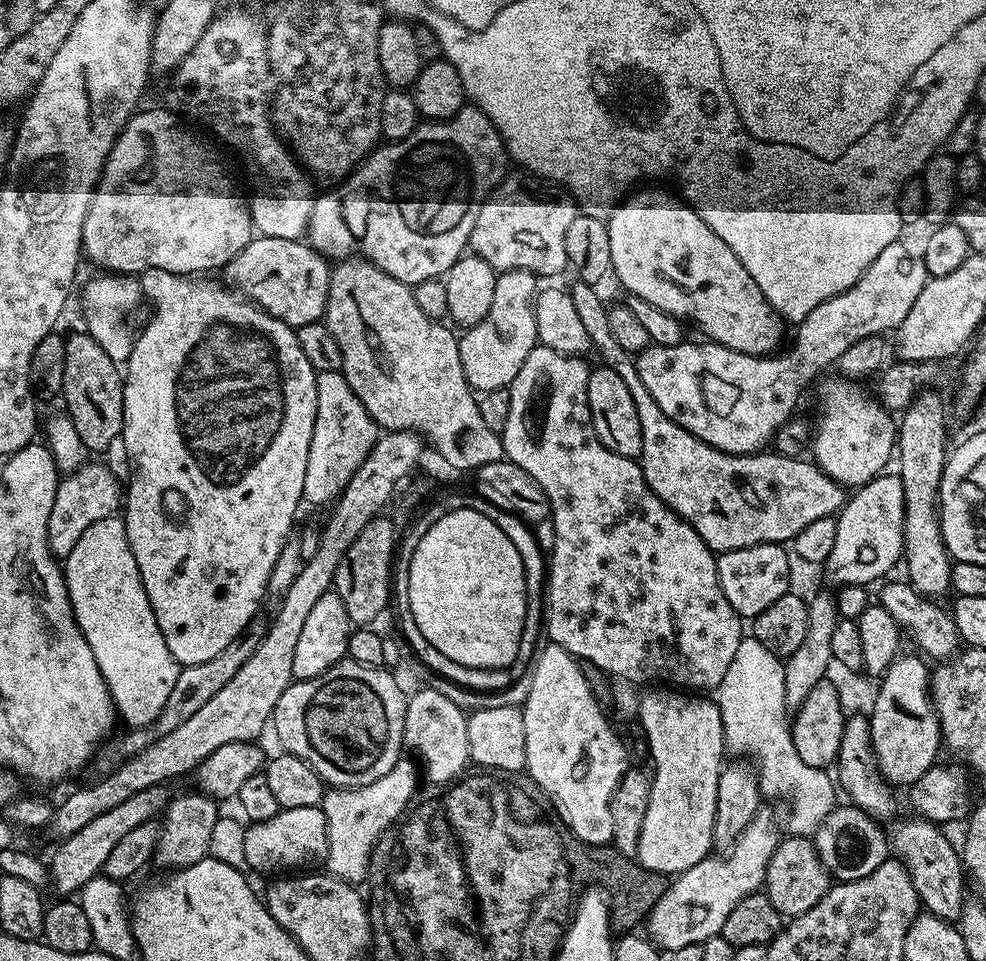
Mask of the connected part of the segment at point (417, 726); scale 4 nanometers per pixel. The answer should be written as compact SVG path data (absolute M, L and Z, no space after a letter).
M436 686L407 697L404 705L404 742L420 755L419 763L423 775L424 772L428 775L428 784L450 784L467 769L464 767L469 767L468 716Z

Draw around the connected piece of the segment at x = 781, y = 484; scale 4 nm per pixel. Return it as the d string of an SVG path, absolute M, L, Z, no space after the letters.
M576 280L573 285L567 291L574 302L574 310L582 321L582 330L586 330L592 348L600 351L600 356L604 359L601 361L612 368L614 374L622 378L622 382L626 382L630 390L630 398L634 398L634 406L638 410L638 422L642 426L642 446L638 463L650 490L654 490L654 494L662 498L667 508L675 510L700 535L702 542L706 542L706 546L713 554L738 550L755 544L791 542L806 526L810 526L810 522L818 522L818 518L836 516L839 513L846 499L845 485L833 480L819 464L811 459L808 461L804 460L805 458L782 456L772 450L749 452L747 456L735 456L729 452L719 452L717 448L694 438L694 434L678 426L678 422L674 422L656 405L650 390L642 386L642 378L636 369L633 353L622 350L622 346L618 346L618 341L614 339L614 333L610 330L609 305L604 304L603 298L596 293L597 285L587 284L581 280Z

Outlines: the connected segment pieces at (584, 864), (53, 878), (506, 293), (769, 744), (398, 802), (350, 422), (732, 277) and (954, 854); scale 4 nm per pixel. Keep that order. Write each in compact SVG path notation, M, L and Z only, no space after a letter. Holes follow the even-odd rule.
M579 843L576 848L576 859L573 861L578 868L580 880L585 885L591 885L592 880L606 893L610 901L610 928L616 934L628 934L647 921L648 915L662 898L666 887L663 875L652 872L631 856L623 856L611 846L592 846Z
M164 786L142 790L126 798L126 802L114 806L114 810L106 810L106 814L98 814L94 822L86 822L86 826L82 826L78 834L59 841L55 845L56 853L53 854L52 860L50 859L50 884L51 887L56 887L55 895L60 898L71 897L79 893L81 886L90 878L99 875L114 846L117 846L130 830L163 813L170 799L168 790Z
M506 271L497 275L488 314L459 337L463 373L473 391L483 394L511 387L530 350L537 347L537 291L538 278L530 271Z
M745 635L734 653L734 662L730 662L730 670L726 670L726 678L722 678L718 695L727 751L731 755L732 752L736 755L733 757L747 758L751 761L760 782L760 791L765 797L789 796L792 799L792 813L788 816L788 824L786 820L787 835L815 837L818 826L826 818L826 814L830 814L833 808L837 807L838 788L827 771L806 766L806 762L798 758L798 750L794 750L790 713L784 701L784 660L766 650L766 646L762 646L762 642L758 642L755 636Z
M402 758L390 770L390 774L382 774L382 778L378 778L374 782L370 782L361 788L338 788L329 791L322 801L322 809L324 808L324 820L326 831L328 834L328 859L326 868L331 875L339 876L341 880L349 882L363 881L370 871L370 861L372 858L372 848L376 845L376 840L383 835L384 831L400 817L402 812L406 810L406 806L413 801L413 797L417 795L418 783L416 784L416 772L418 776L418 768L408 761L408 758Z
M342 372L317 373L315 394L315 422L303 479L303 501L306 504L327 505L339 496L354 470L368 457L369 450L379 439L380 430L362 406L361 400L350 390Z
M636 196L633 200L626 200L617 203L611 209L612 217L606 220L612 272L620 279L625 293L646 298L646 302L658 306L658 310L666 310L681 321L693 320L708 335L705 337L709 341L730 350L751 356L767 356L781 347L785 321L773 310L762 290L758 290L758 282L750 278L746 266L738 262L734 250L730 250L730 246L726 246L726 242L722 242L722 238L718 238L706 222L702 222L702 218L698 218L693 208L679 199L659 200L656 196Z
M915 818L904 820L890 832L890 852L908 872L910 882L916 891L917 901L924 904L929 913L949 922L959 921L966 893L966 869L961 853L943 836L941 829L931 820ZM940 831L940 832L939 832Z

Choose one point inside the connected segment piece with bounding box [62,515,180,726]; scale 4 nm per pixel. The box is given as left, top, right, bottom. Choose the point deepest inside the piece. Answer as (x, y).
(111, 606)

